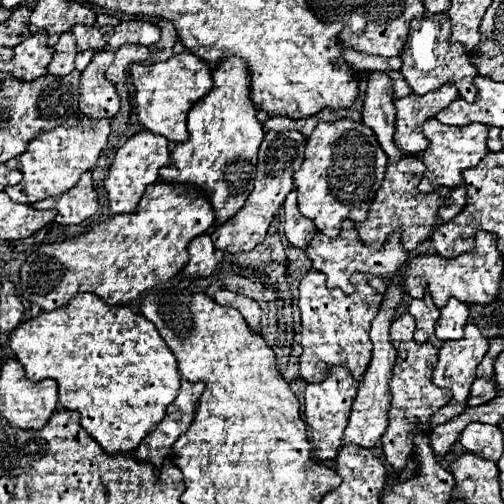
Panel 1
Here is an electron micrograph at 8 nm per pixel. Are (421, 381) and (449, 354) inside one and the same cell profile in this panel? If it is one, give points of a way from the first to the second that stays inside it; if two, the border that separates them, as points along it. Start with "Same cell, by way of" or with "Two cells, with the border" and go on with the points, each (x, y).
Two cells, with the border (432, 427), (430, 423), (435, 412), (446, 406), (453, 397), (451, 389), (437, 386), (432, 381), (433, 370), (438, 362), (438, 350)

